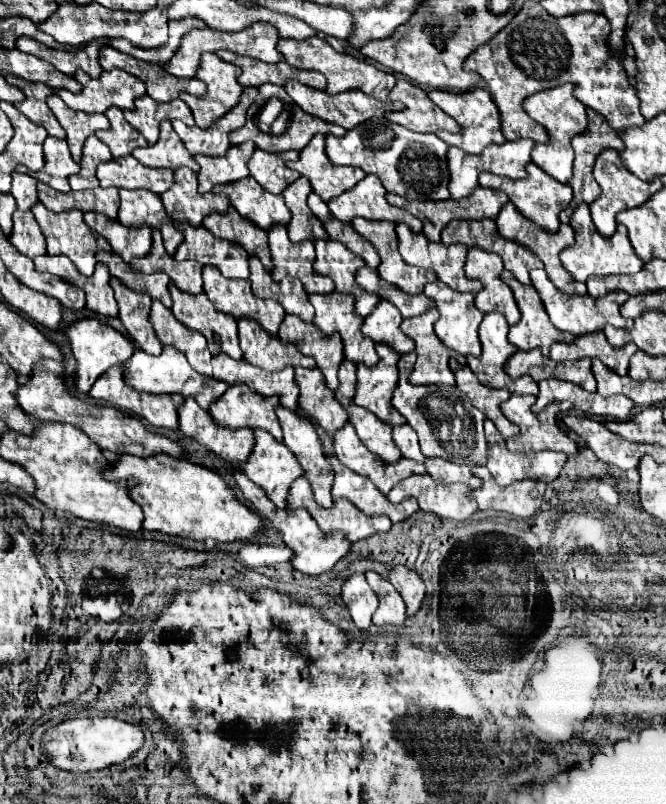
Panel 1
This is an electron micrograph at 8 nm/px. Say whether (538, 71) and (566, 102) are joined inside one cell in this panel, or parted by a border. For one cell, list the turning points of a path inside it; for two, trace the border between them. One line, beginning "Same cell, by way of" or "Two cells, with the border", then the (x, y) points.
Two cells, with the border (527, 100), (530, 95), (538, 91), (571, 83), (575, 87), (578, 101), (581, 101), (587, 108)

